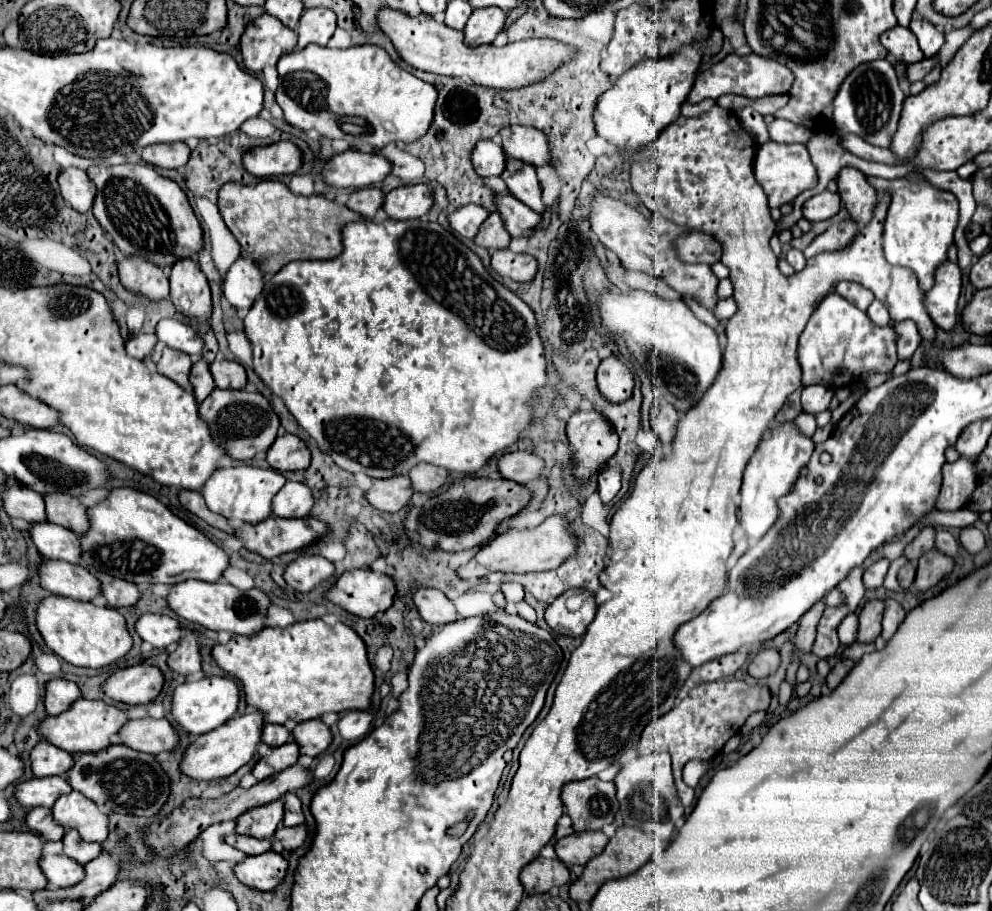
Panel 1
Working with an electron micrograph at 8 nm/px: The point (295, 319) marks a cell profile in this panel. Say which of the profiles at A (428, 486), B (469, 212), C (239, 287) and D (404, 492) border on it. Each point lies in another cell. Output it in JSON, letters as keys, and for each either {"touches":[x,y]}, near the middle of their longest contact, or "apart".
{"A":{"touches":[431,464]},"B":{"touches":[454,233]},"C":{"touches":[259,293]},"D":{"touches":[389,476]}}

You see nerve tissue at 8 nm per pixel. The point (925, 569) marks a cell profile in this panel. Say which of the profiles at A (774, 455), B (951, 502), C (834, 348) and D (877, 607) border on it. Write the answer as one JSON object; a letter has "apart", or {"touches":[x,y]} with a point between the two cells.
{"A":"apart","B":"apart","C":"apart","D":"apart"}

